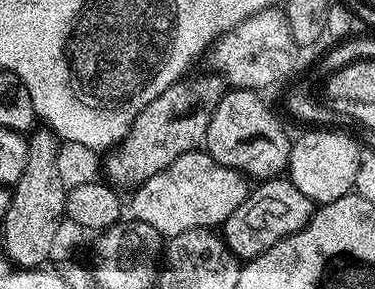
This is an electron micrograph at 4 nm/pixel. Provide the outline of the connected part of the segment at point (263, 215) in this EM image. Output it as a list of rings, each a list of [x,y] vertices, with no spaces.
[[[274,177],[258,182],[250,190],[243,205],[239,205],[239,209],[235,209],[231,217],[227,217],[223,225],[225,244],[238,260],[248,261],[271,249],[271,245],[275,245],[281,239],[306,227],[314,210],[315,204],[306,195],[299,193],[299,189],[295,189],[295,185],[289,182],[288,178]]]

